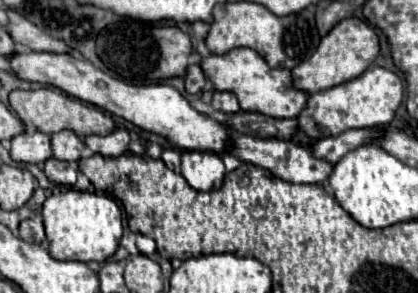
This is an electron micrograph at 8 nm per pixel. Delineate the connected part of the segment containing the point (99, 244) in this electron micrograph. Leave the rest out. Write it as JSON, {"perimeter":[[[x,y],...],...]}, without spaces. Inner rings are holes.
{"perimeter":[[[80,190],[56,192],[44,202],[42,214],[48,252],[56,260],[104,262],[118,250],[122,238],[122,214],[118,204],[108,196],[98,196]]]}

